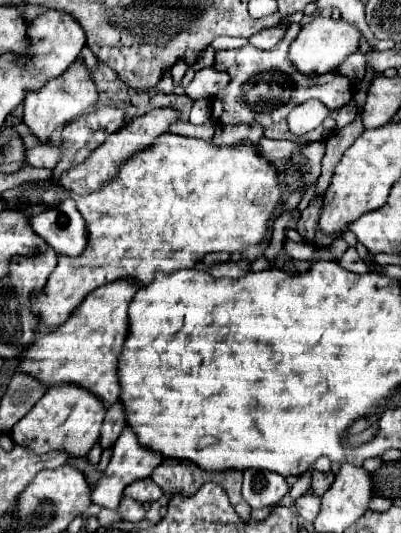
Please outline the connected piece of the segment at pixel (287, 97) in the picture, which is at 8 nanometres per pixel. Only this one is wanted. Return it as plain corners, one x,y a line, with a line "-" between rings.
289,25
281,43
275,49
269,49
269,51
261,51
253,45
245,45
245,47
237,47
237,49
221,49
221,51
215,53
213,69
225,71
231,77
229,85
223,91
219,91
211,101
211,119
215,123
217,121
223,123
223,125
241,125
241,123
253,125
253,123
257,123
259,127
263,127
265,137
269,137
269,139
289,139
289,141
295,141
295,143
321,141
321,139
327,139
335,131
335,123
333,123
331,117
327,117
315,131
311,131
307,135
301,135
301,137
293,135
287,129
287,115
295,105
301,105
309,99
317,99
329,111
335,111
335,109
347,105
347,101
353,97
347,77
337,75
337,73
307,77
307,75
301,75
287,61
289,43
295,39
299,29
301,29
301,25

